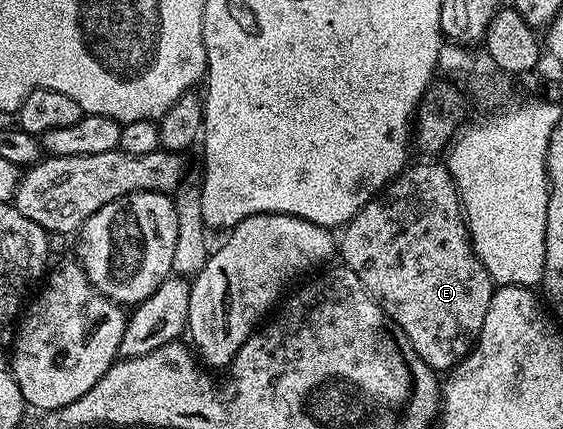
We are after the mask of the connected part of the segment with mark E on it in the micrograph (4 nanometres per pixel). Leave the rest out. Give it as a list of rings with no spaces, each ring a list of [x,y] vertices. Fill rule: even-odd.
[[[442,163],[419,164],[416,168],[414,166],[404,168],[379,195],[373,197],[345,225],[341,235],[337,240],[337,252],[340,257],[343,255],[342,263],[349,270],[353,270],[353,274],[357,274],[357,278],[361,278],[361,286],[365,286],[365,290],[381,306],[381,310],[387,315],[387,319],[391,321],[392,325],[403,331],[409,346],[413,346],[413,350],[419,355],[421,362],[425,362],[429,367],[435,369],[436,373],[443,374],[454,368],[456,364],[459,364],[471,353],[475,343],[479,340],[481,326],[485,326],[485,314],[489,314],[489,302],[497,285],[492,280],[489,270],[485,270],[485,266],[477,258],[475,248],[471,244],[471,233],[467,230],[467,221],[463,215],[463,205],[459,202],[459,191],[455,189],[455,182],[451,178],[451,173]]]

